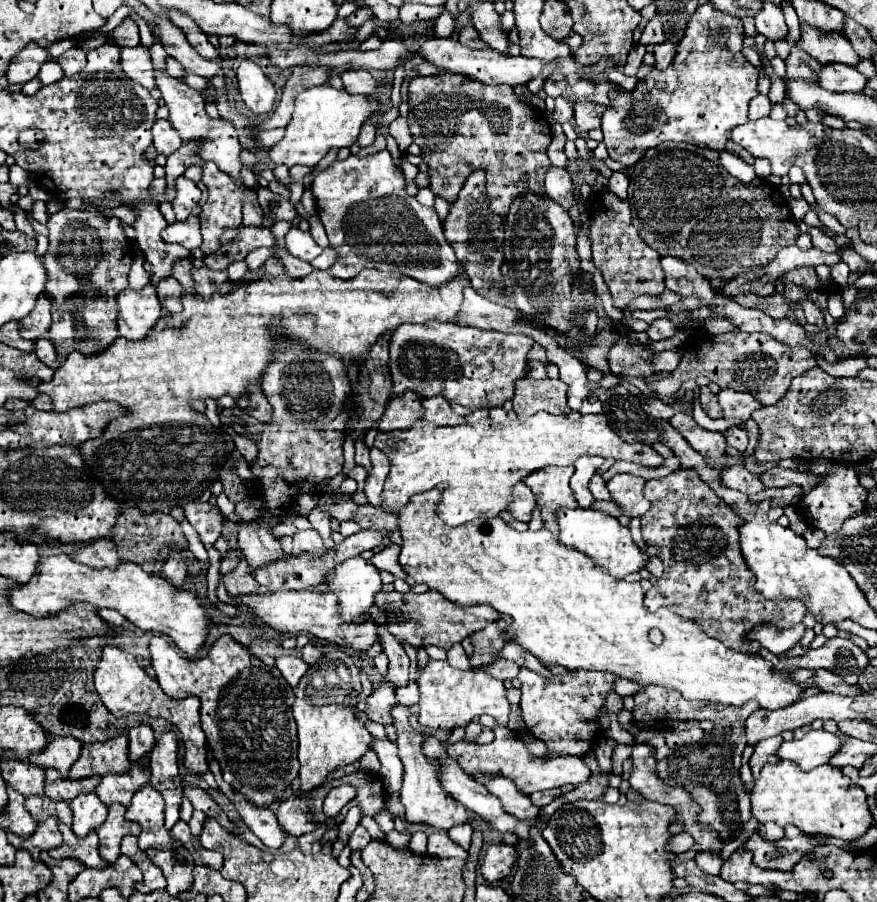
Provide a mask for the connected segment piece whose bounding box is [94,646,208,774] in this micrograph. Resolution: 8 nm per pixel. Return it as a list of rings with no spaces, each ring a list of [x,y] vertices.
[[[106,646],[102,650],[102,660],[94,672],[94,686],[100,694],[104,706],[116,716],[128,716],[128,714],[148,714],[152,718],[164,718],[172,722],[178,732],[182,734],[184,746],[186,746],[186,770],[190,774],[204,774],[208,770],[206,760],[206,738],[200,728],[200,700],[198,698],[186,698],[186,700],[174,700],[162,692],[158,682],[150,678],[136,662],[136,658],[120,648]]]

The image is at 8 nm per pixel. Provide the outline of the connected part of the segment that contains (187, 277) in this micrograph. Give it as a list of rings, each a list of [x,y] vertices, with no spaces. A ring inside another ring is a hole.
[[[178,260],[178,264],[174,264],[174,278],[182,284],[182,288],[190,294],[194,294],[194,278],[192,278],[192,262],[186,260]]]

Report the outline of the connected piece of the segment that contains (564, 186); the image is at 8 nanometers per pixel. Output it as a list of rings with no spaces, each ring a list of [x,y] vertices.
[[[550,168],[550,174],[546,174],[546,196],[550,196],[550,200],[560,204],[564,210],[570,210],[574,204],[572,180],[564,168]]]

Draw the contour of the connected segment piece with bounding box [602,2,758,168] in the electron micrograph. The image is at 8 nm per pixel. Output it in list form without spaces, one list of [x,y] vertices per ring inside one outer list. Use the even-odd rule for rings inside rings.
[[[710,2],[698,6],[666,70],[652,70],[634,92],[610,92],[612,108],[602,116],[604,144],[610,158],[630,168],[646,150],[672,140],[724,150],[730,132],[748,122],[748,104],[758,94],[758,68],[742,54],[742,40],[740,18],[716,10]]]

